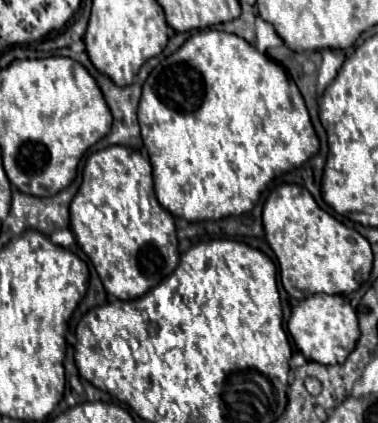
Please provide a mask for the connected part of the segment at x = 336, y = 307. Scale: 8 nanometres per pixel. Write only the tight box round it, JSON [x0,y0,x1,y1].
[288,294,360,364]

